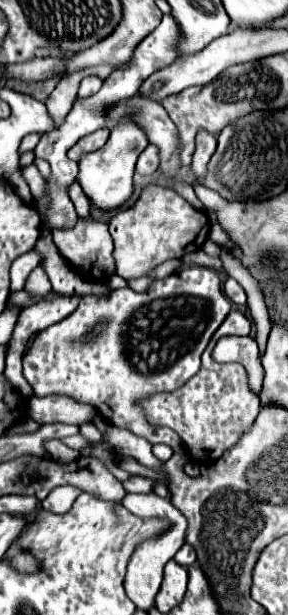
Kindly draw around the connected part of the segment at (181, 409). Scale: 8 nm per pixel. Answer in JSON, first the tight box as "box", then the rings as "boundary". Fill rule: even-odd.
{"box":[151,309,261,465],"boundary":[[[233,309],[231,315],[227,315],[227,319],[215,331],[211,343],[207,345],[199,373],[195,377],[191,377],[179,391],[173,391],[173,393],[167,393],[161,397],[153,397],[151,407],[167,409],[167,425],[179,433],[191,459],[205,461],[205,465],[213,463],[215,459],[219,459],[219,455],[223,455],[223,451],[227,447],[235,445],[241,431],[247,429],[255,421],[259,407],[261,407],[259,395],[255,395],[247,383],[245,367],[239,363],[217,363],[211,355],[215,343],[221,337],[249,335],[249,329],[251,329],[249,319],[241,311]]]}

